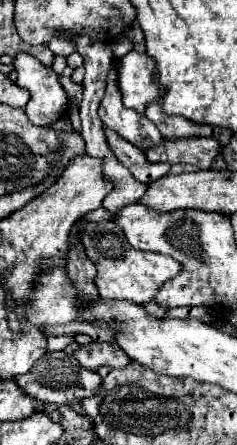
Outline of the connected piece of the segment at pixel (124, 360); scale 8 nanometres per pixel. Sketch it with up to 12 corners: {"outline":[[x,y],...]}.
{"outline":[[90,342],[74,352],[80,366],[124,368],[124,350],[112,342]]}

